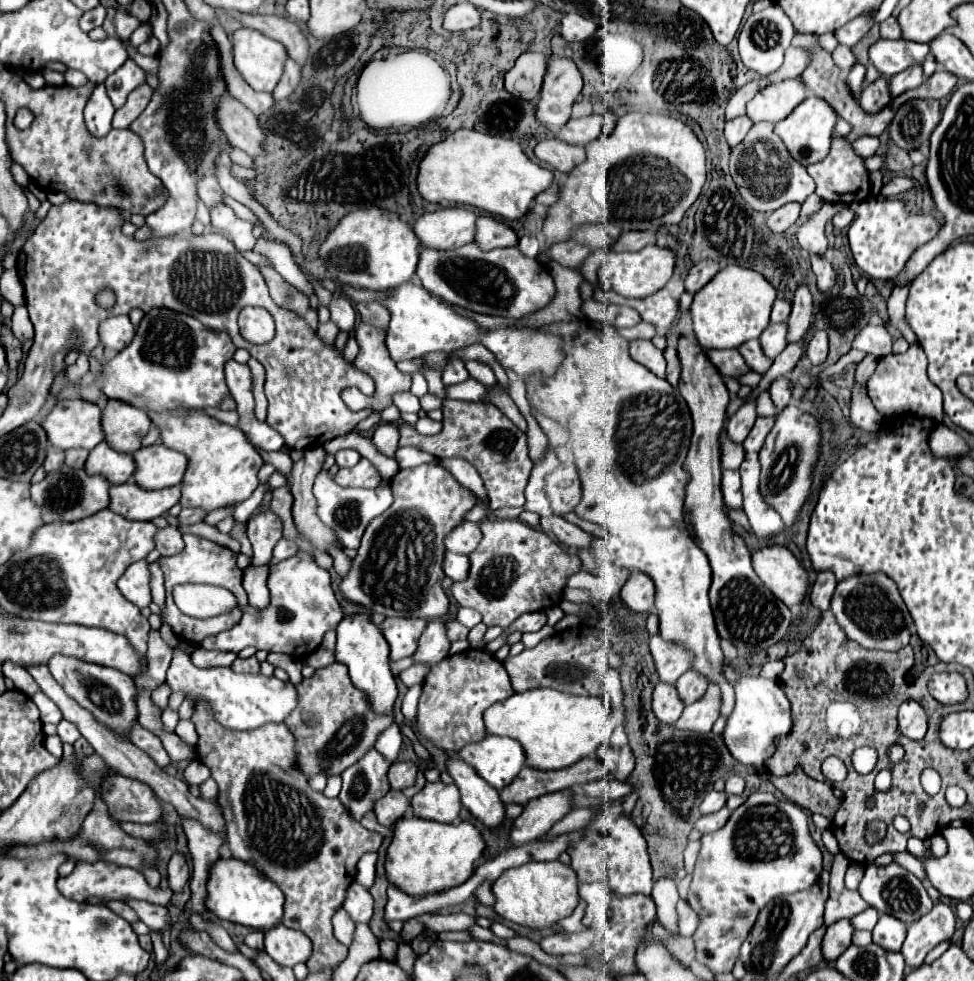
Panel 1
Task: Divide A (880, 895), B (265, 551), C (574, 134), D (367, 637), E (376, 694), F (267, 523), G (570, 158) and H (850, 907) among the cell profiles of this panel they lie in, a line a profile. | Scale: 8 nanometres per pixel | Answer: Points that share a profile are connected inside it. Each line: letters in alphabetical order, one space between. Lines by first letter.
A
B F
C
D E
G
H

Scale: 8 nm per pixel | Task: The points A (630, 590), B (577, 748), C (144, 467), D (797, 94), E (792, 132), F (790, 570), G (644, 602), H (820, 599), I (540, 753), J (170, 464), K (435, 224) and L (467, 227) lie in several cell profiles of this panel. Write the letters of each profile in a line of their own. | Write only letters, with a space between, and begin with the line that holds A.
A G
B I
C J
D
E
F
H
K L

